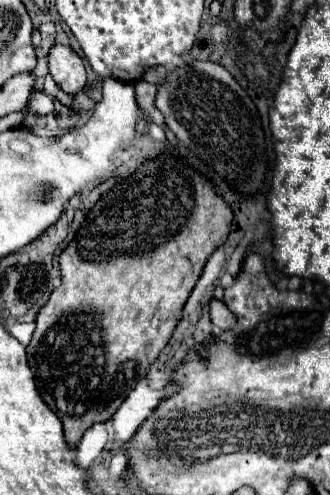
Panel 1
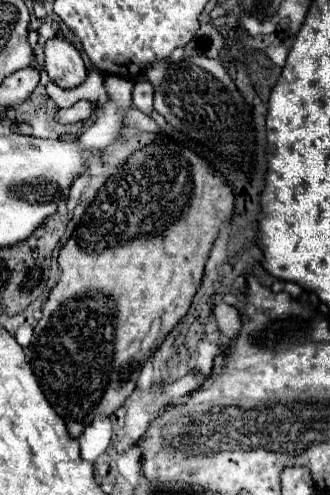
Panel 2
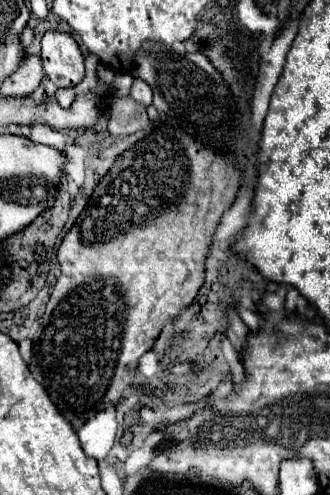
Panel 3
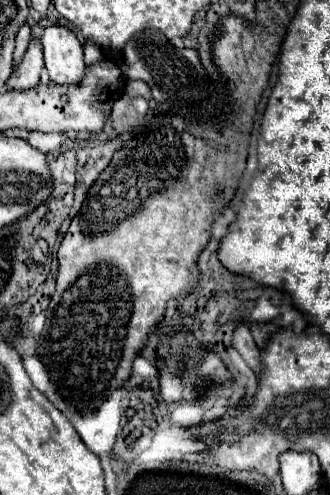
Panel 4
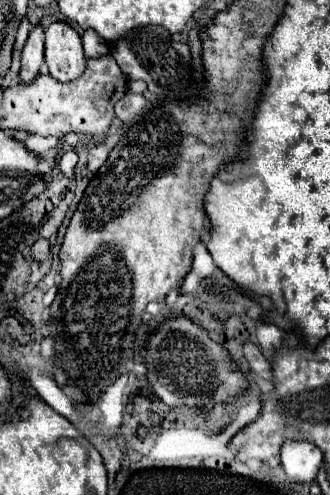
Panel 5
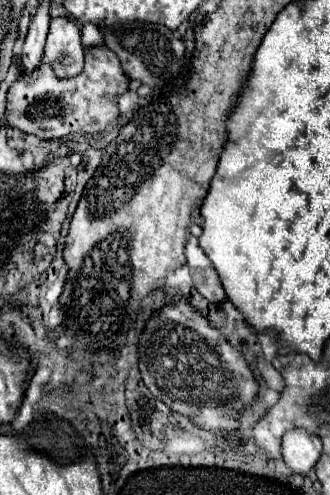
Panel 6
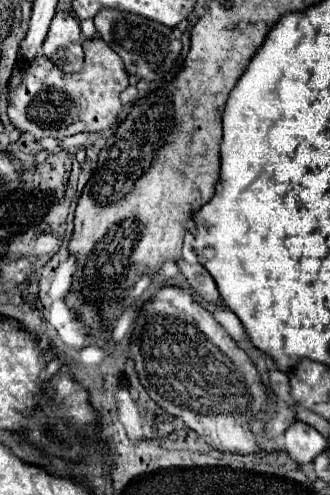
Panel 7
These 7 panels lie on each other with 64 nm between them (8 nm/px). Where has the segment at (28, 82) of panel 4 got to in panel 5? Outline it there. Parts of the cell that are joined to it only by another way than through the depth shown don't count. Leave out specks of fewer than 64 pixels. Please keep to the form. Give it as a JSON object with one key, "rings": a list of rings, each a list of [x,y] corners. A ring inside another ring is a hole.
{"rings":[[[36,24],[30,34],[28,40],[22,48],[22,68],[20,68],[20,82],[32,82],[38,72],[40,66],[44,64],[44,28],[42,24]]]}

